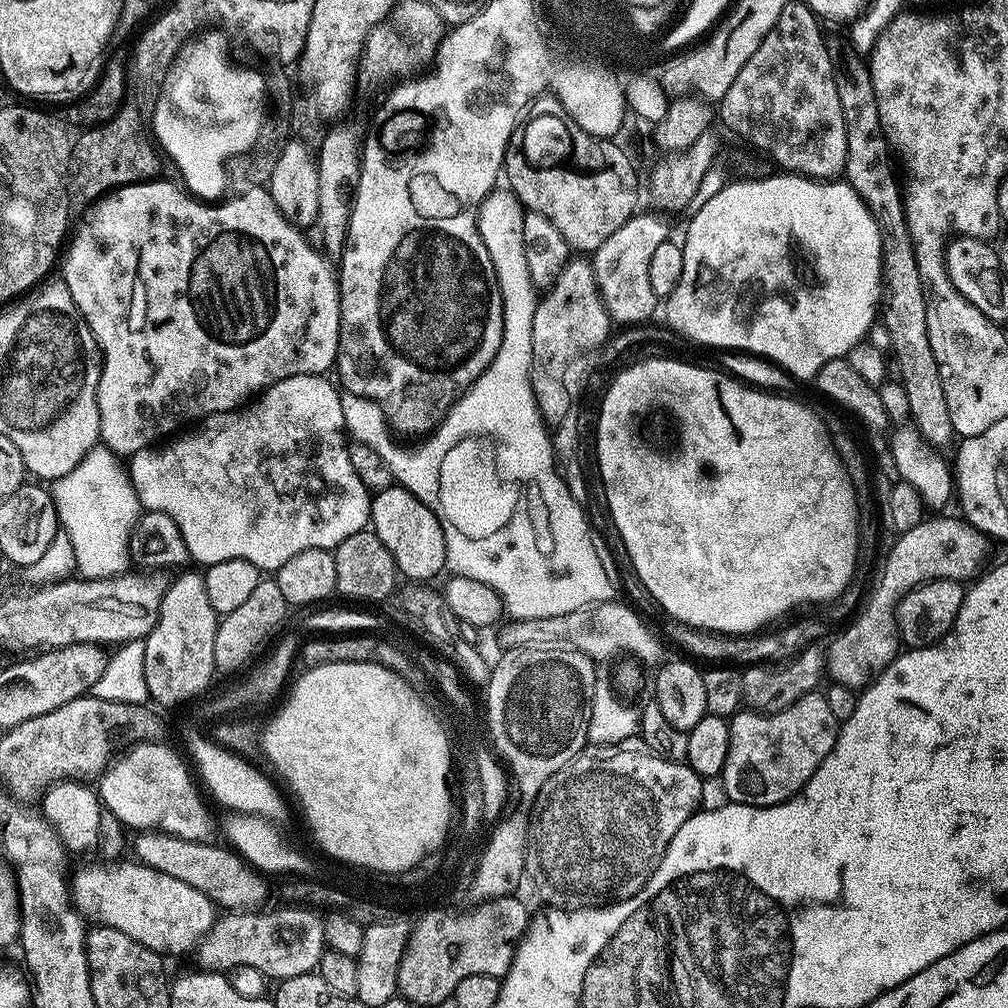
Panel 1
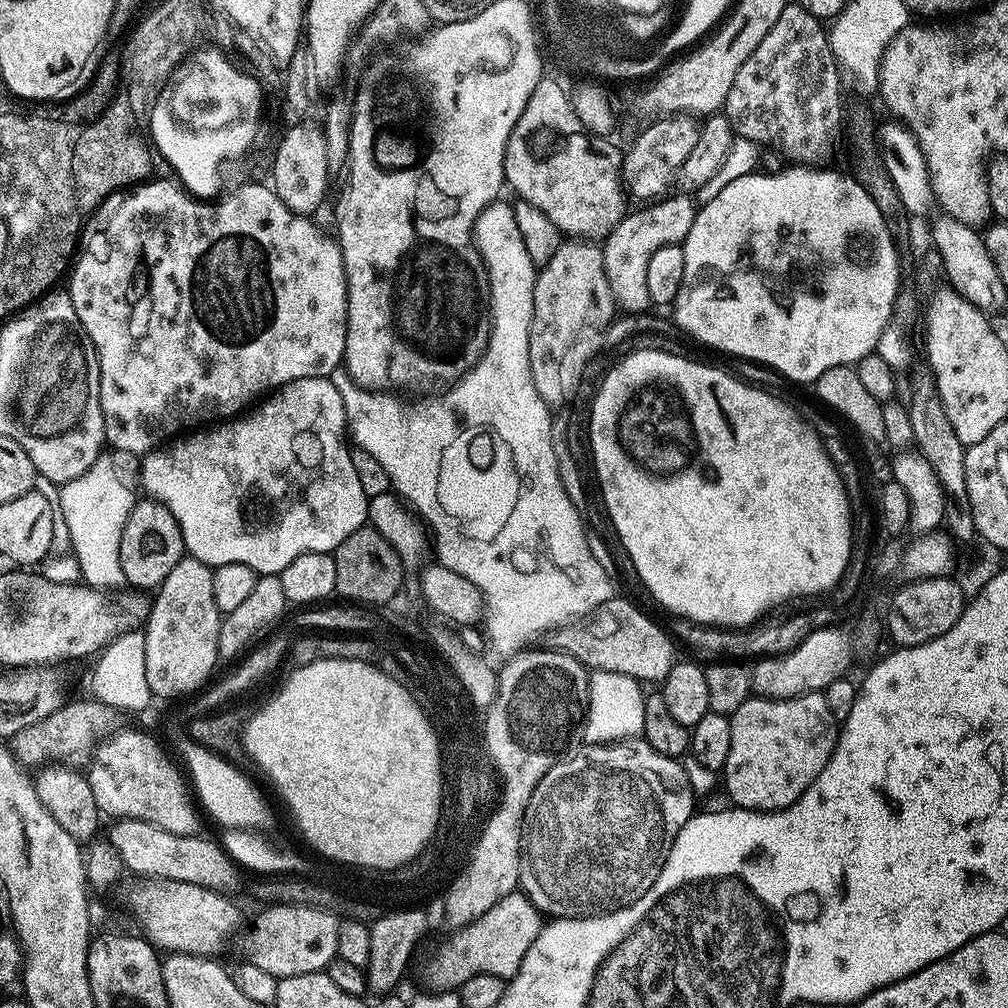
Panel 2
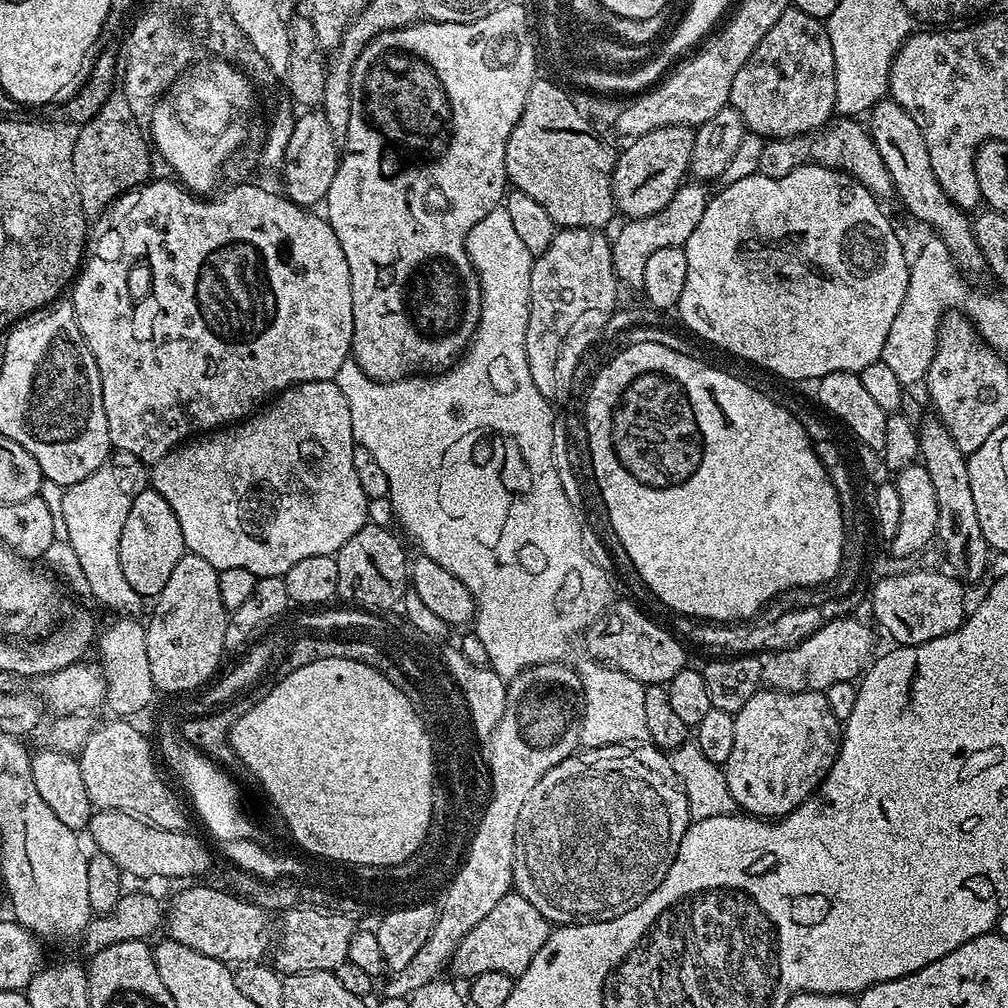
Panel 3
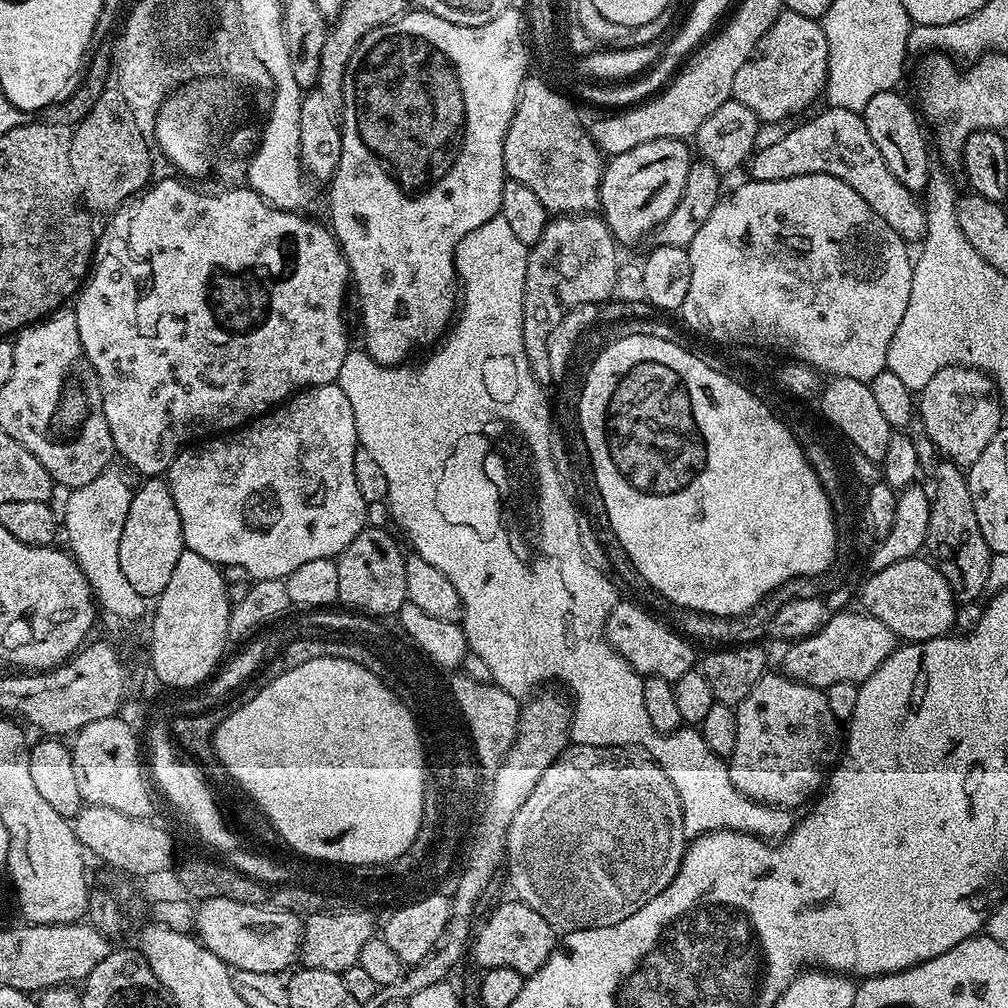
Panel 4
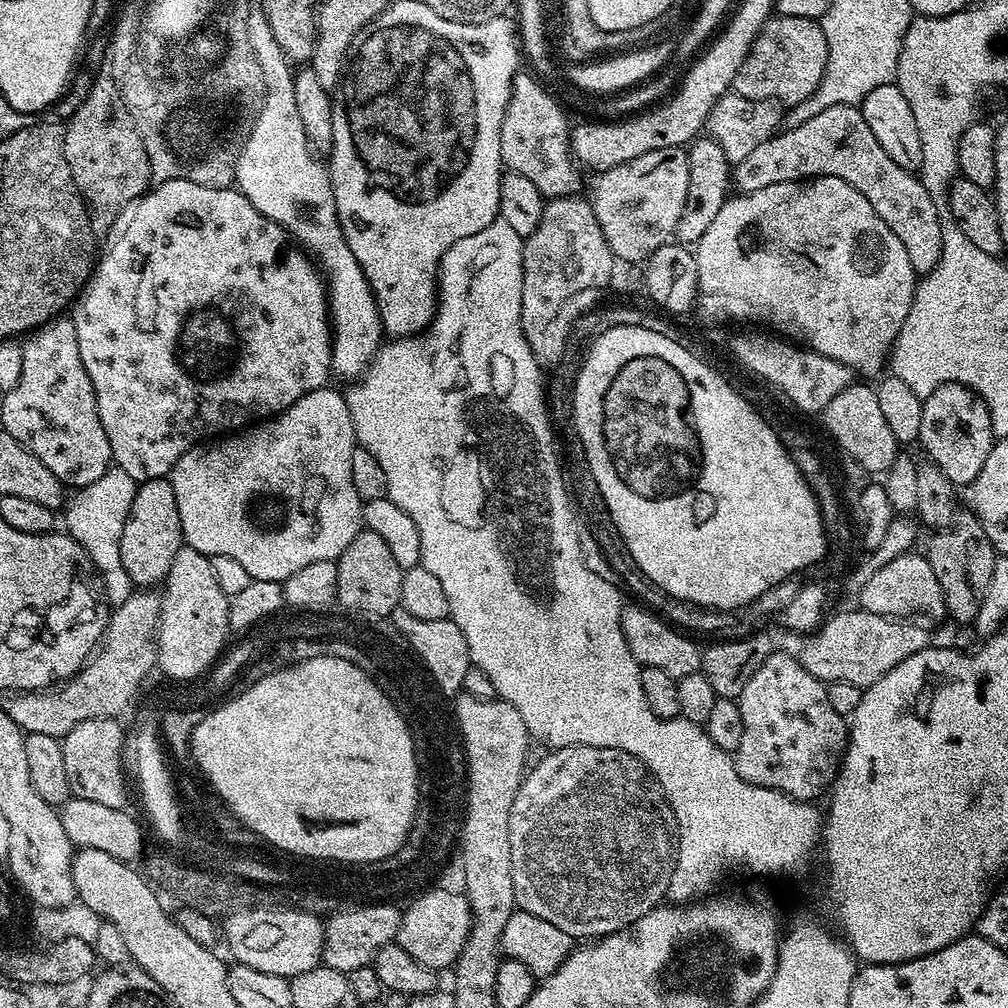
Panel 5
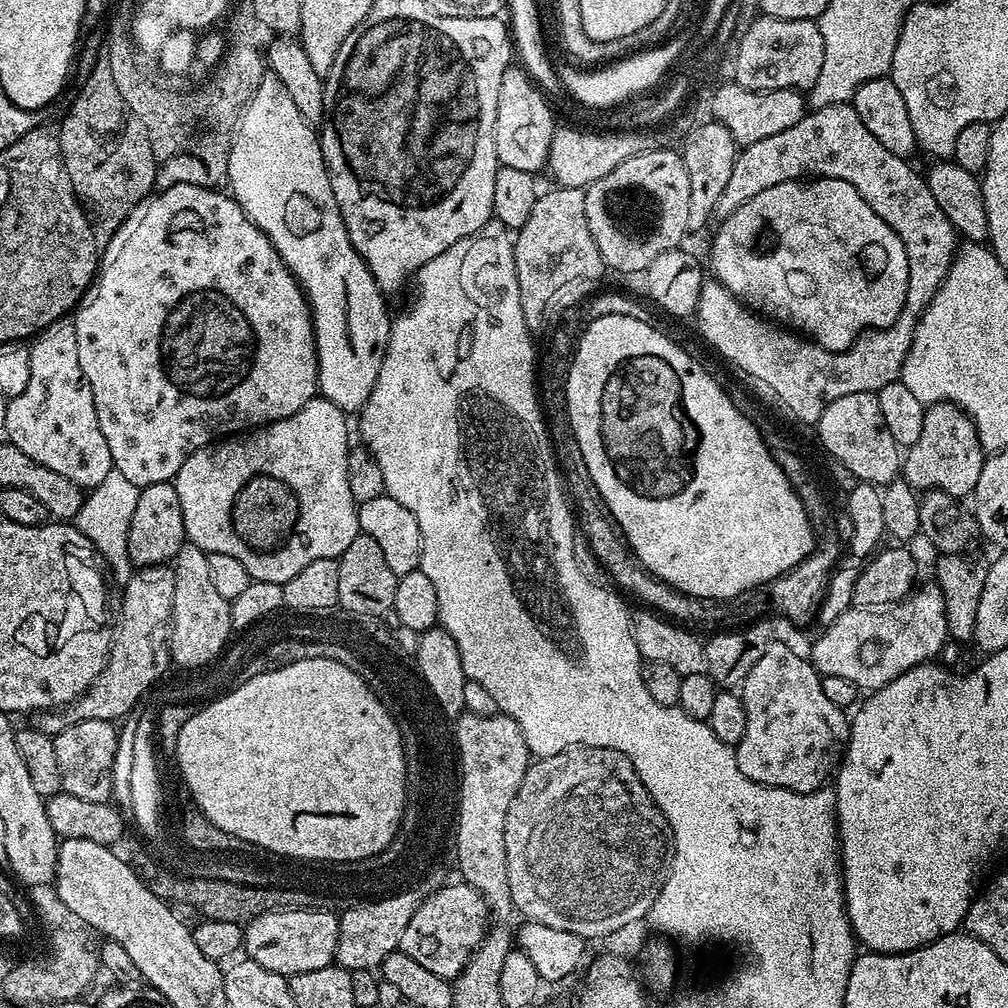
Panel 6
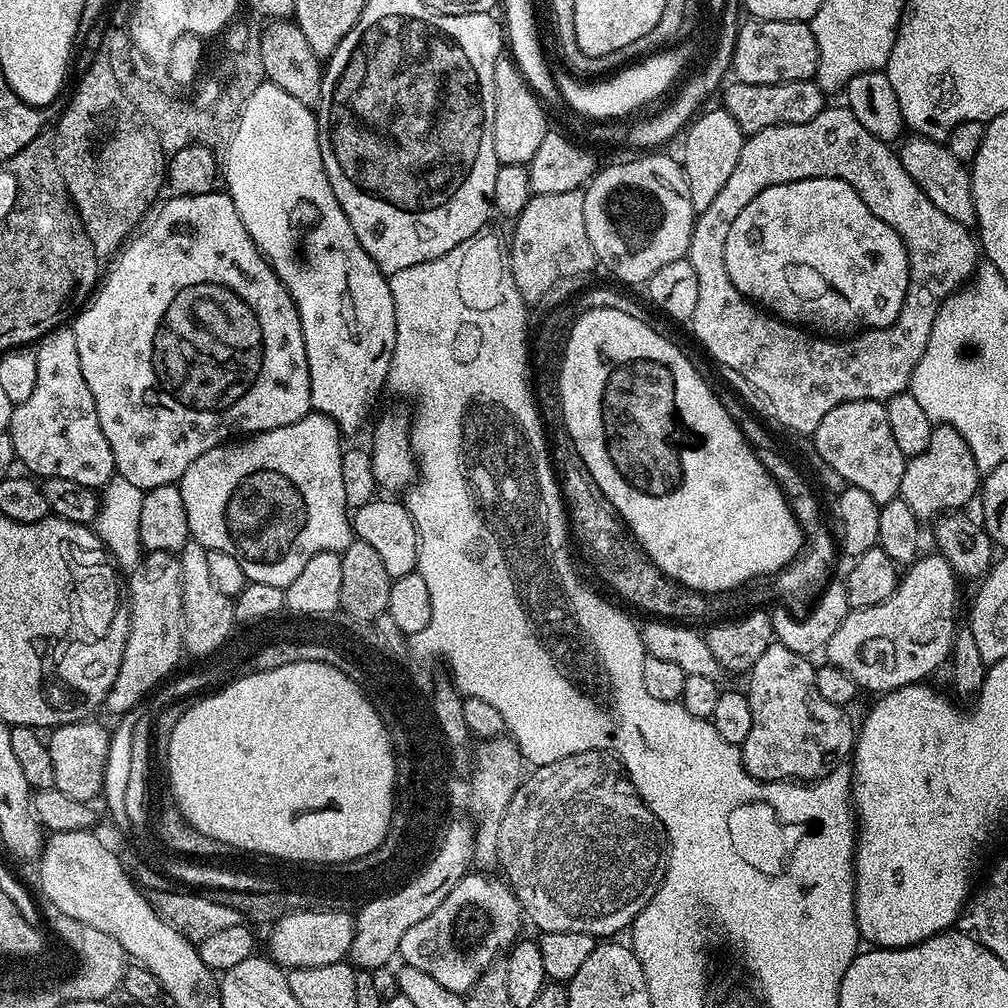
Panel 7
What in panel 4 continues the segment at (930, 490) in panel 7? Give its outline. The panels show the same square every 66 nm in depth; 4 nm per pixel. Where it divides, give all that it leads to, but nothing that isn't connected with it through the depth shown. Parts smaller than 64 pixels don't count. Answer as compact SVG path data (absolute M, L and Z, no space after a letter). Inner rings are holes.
M954 363L938 370L918 393L918 413L925 423L930 442L943 459L965 470L978 462L982 450L990 446L990 438L1000 431L1000 407L1002 401L996 381L977 368L965 368L963 364Z

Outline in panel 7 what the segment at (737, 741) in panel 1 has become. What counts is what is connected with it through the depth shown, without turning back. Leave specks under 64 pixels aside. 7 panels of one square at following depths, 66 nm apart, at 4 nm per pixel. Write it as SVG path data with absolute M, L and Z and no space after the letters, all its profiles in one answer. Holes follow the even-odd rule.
M773 643L766 646L762 658L754 662L751 672L747 673L748 688L746 695L750 702L750 710L754 714L754 726L750 730L746 742L742 746L744 769L755 780L783 780L785 782L811 782L821 780L833 771L844 759L853 755L857 729L854 720L847 716L845 709L839 704L822 698L816 681L815 663L807 656L790 650L790 646Z

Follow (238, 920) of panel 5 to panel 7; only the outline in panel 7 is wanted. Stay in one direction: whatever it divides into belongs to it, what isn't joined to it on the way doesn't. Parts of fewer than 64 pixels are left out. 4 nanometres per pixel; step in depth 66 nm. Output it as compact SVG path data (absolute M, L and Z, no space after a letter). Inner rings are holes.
M351 911L292 912L271 925L272 937L267 951L281 968L305 968L306 966L330 966L341 963L351 953L356 921Z

